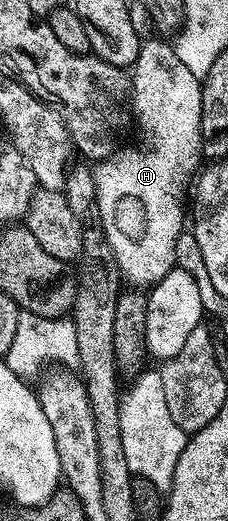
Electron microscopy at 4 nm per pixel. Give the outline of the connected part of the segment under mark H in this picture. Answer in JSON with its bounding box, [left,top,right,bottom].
[92,37,203,289]

